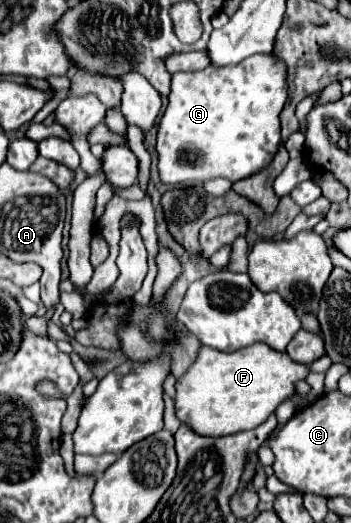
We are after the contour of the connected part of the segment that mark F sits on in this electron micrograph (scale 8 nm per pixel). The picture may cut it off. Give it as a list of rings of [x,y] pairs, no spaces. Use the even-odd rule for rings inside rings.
[[[254,343],[246,349],[234,351],[234,353],[220,353],[218,349],[210,349],[202,345],[198,349],[198,359],[188,367],[188,371],[178,379],[176,383],[176,397],[174,397],[174,409],[176,417],[190,425],[192,431],[198,431],[198,435],[206,437],[224,437],[234,435],[246,429],[258,427],[274,409],[294,393],[294,383],[304,379],[308,375],[308,367],[292,361],[286,353],[274,351],[266,343]]]

